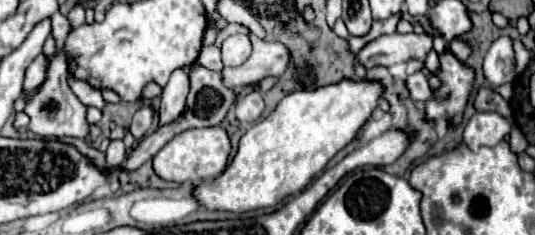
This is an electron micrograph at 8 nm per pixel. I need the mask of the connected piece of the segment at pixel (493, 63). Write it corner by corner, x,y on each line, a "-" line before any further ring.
500,36
492,42
490,50
484,58
484,76
492,86
508,84
516,78
516,60
514,60
514,48
512,38

